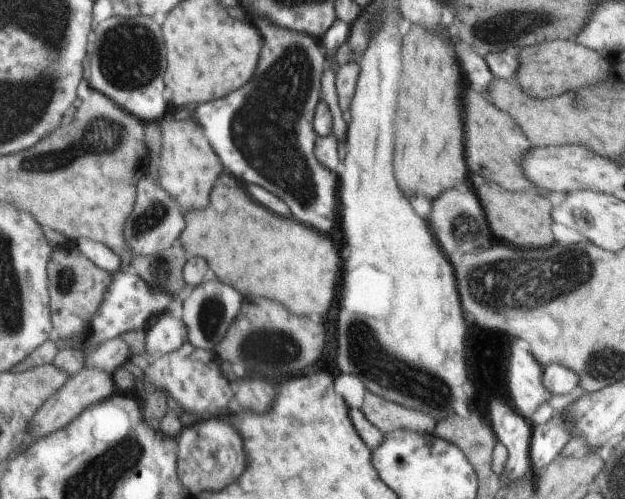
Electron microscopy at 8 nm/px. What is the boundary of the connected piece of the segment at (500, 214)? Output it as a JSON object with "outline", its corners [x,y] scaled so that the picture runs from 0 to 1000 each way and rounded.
{"outline":[[[776,365],[760,383],[776,419],[787,471],[797,479],[822,487],[837,499],[874,497],[888,487],[880,459],[886,445],[883,397],[864,391],[858,383],[814,385],[810,377],[784,365]]]}

